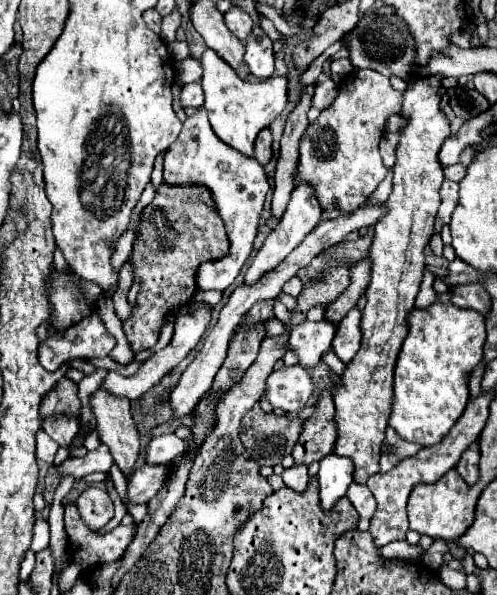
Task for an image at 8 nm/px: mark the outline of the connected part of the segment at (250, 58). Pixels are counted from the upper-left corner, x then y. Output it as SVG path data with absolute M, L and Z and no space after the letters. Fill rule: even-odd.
M254 25L246 39L244 61L254 77L272 77L274 73L274 49L272 39L264 33L260 25Z

